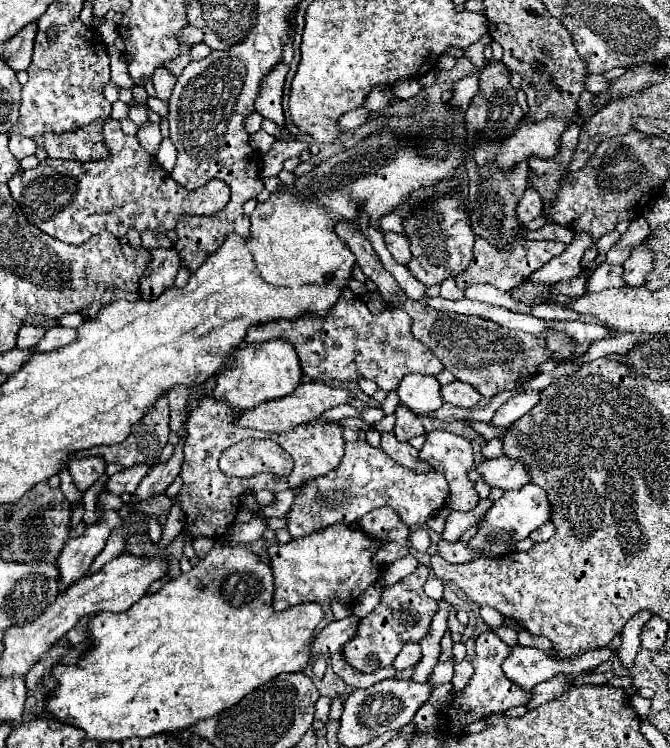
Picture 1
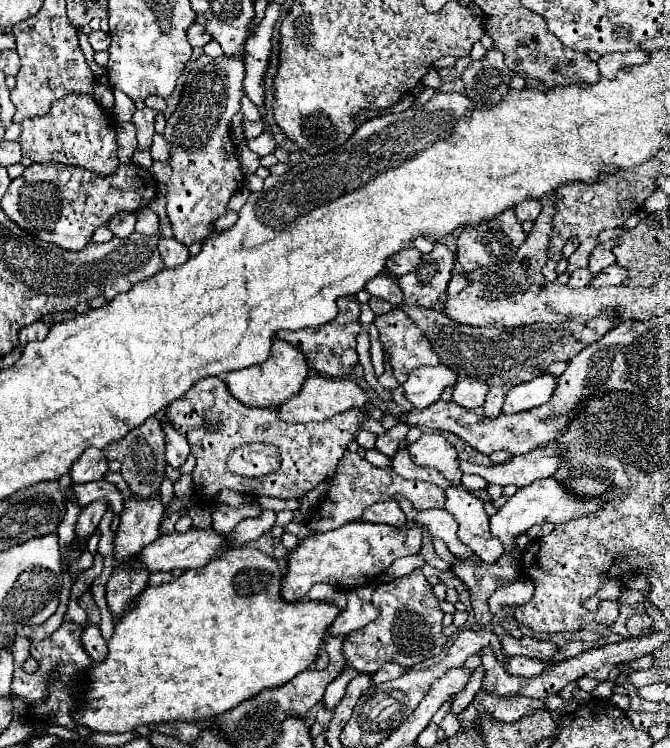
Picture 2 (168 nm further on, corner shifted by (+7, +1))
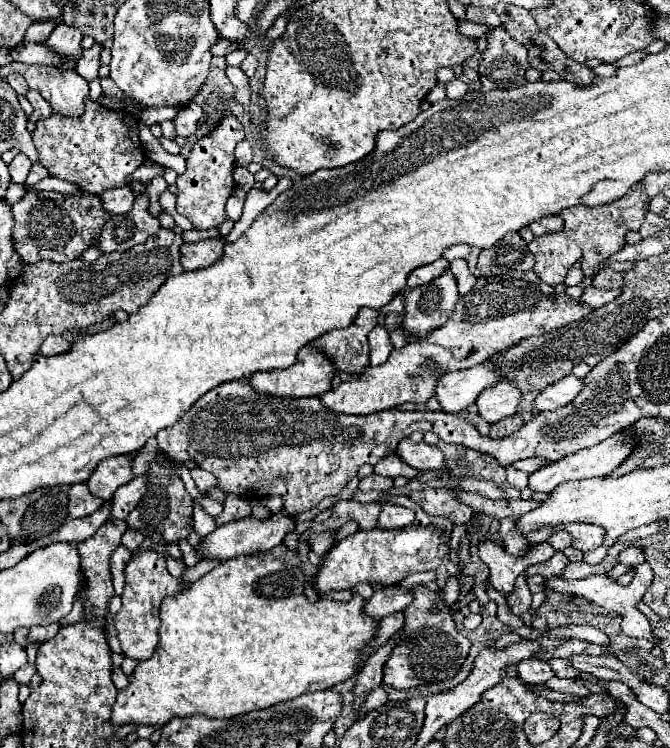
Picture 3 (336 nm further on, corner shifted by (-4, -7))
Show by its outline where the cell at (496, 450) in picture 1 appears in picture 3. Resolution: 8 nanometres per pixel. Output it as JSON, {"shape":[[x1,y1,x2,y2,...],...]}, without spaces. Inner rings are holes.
{"shape":[[531,457,531,459,523,459,523,461,519,461,519,463,513,463,513,467,519,469,519,471,523,471,523,473,527,473,527,475,531,475,531,473,535,473,539,467,543,467,545,463,547,463,545,459,535,459,535,457]]}

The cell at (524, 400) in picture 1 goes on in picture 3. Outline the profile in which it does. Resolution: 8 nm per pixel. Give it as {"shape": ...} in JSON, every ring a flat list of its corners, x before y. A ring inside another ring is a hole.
{"shape":[[567,375,559,383,549,385,545,391,541,391,539,397,535,399,535,407,539,411,559,409,559,407,571,403,579,395,581,387,583,387,583,379,579,379,575,375]]}

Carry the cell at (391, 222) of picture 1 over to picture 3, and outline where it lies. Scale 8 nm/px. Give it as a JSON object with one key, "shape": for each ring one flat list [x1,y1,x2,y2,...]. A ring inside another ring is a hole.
{"shape":[[453,245,453,247,449,247,445,253,443,253,443,257,447,257,447,261,453,261,453,259,457,259,457,257,467,257,469,255,469,251,471,251,471,247,469,245]]}

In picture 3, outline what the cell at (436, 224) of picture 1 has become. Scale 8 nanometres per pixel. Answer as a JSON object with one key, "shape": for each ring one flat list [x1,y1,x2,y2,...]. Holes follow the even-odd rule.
{"shape":[[451,271,439,279,405,293,403,331,407,337,425,337,451,317,457,303,457,281]]}

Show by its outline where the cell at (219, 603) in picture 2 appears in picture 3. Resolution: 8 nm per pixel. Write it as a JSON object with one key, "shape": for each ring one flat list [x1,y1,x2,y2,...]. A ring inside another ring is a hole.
{"shape":[[255,553,223,561,211,573,195,581,183,595,175,595,161,605,159,645,149,661,141,661,129,679,129,687,117,693,113,723,165,725,173,717,207,715,229,719,249,711,267,709,281,701,309,691,331,689,353,677,361,665,361,651,377,631,377,619,363,611,365,599,353,595,351,601,309,601,305,595,305,573,301,567,287,569,271,553]]}

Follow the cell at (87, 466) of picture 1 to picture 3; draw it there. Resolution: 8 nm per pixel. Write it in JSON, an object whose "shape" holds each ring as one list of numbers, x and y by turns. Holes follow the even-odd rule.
{"shape":[[127,455,121,457,111,457,111,459,103,459,97,469,93,471,93,475,89,477,89,491,103,499,109,501,111,495,117,491,117,487,129,483,133,479,133,471,131,471,131,461]]}

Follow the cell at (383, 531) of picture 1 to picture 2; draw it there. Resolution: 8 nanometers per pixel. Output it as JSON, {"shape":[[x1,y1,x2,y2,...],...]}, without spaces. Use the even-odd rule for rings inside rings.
{"shape":[[380,501,376,505,366,507,366,511,362,513,362,521,386,523,386,525,392,525,392,527,404,527,406,515,396,501]]}

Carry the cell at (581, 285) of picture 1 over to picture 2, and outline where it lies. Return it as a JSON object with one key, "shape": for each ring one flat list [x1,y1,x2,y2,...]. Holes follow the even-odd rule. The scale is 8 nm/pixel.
{"shape":[[578,269,570,275,570,281,568,281,568,287,584,287,592,281,592,273,588,269]]}

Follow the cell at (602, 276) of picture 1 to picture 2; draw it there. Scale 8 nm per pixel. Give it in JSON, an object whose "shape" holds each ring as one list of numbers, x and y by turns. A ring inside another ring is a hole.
{"shape":[[606,241,604,245,598,245,592,255,590,255,590,265,588,269,592,271,592,275,598,275,604,267,612,265,614,263,614,255,612,255,612,249,614,247,614,241]]}

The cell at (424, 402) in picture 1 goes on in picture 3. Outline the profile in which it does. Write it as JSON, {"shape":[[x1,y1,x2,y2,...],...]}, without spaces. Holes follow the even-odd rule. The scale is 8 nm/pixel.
{"shape":[[485,361,477,367,445,373,435,389,435,397,439,399,443,411,459,413,467,409,475,399,487,389,495,387,505,377,499,373,499,367,491,361]]}

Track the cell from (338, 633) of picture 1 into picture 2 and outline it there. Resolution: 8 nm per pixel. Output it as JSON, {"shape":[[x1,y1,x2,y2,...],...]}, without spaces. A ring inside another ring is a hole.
{"shape":[[354,591,348,593,348,605,346,609,334,619,334,623,330,625,328,633,330,635,350,635,356,629,362,629,364,625,372,623,372,619,376,619,378,611,374,609,372,603,364,603]]}

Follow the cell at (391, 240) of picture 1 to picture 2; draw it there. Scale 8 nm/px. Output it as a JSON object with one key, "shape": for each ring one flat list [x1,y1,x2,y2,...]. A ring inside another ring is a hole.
{"shape":[[406,247,404,251,398,251,396,255,392,255,392,259,388,259,386,269,388,269,392,275,400,277,400,275,412,271,412,269,420,263,420,255,422,255,422,253,420,253,418,249]]}

